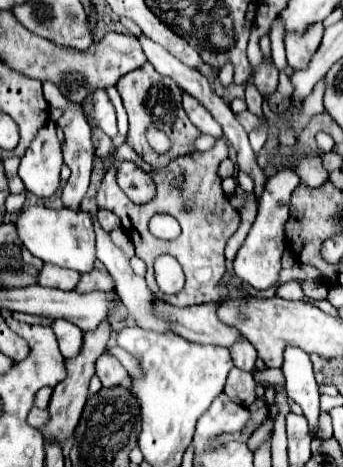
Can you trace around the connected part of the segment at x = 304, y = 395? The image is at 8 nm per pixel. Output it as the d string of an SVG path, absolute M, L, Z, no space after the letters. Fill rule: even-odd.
M286 346L284 350L284 366L282 366L284 378L286 378L286 392L288 398L302 406L304 416L308 418L308 424L312 428L312 436L316 434L316 422L318 422L318 384L314 380L314 370L310 362L310 354L296 346Z

